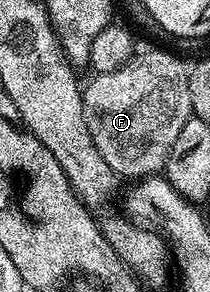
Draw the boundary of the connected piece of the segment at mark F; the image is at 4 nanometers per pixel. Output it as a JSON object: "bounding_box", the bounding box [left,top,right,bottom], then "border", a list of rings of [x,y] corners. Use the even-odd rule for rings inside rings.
{"bounding_box":[81,49,193,179],"border":[[[153,49],[150,53],[141,53],[138,52],[136,55],[129,58],[127,63],[123,63],[116,69],[115,71],[107,71],[106,73],[98,73],[96,75],[90,76],[90,81],[87,80],[83,85],[83,92],[81,94],[81,98],[83,99],[83,119],[87,119],[87,131],[91,131],[91,139],[95,139],[95,148],[99,151],[99,155],[103,155],[103,159],[107,163],[107,167],[111,167],[111,171],[118,178],[121,177],[137,177],[133,179],[144,179],[146,177],[152,177],[154,175],[160,174],[162,170],[165,168],[165,164],[167,163],[167,159],[169,158],[169,152],[171,151],[171,147],[175,147],[175,138],[179,136],[179,131],[183,131],[183,123],[187,123],[190,117],[193,116],[193,108],[191,107],[191,87],[189,86],[189,69],[187,65],[184,65],[183,62],[180,61],[179,58],[176,57],[173,53],[164,53],[161,49]]]}

